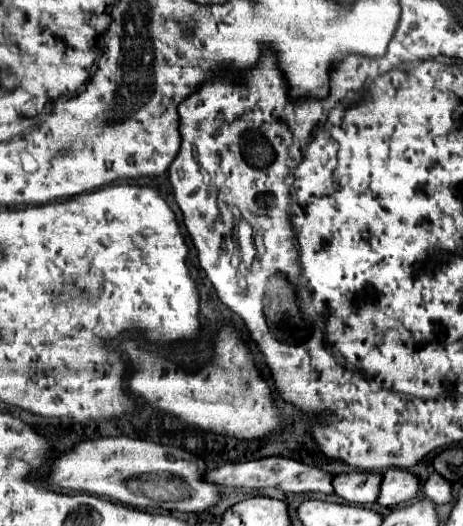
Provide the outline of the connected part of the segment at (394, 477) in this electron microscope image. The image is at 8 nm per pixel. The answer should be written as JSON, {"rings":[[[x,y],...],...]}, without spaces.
{"rings":[[[389,469],[383,473],[377,503],[383,507],[395,507],[395,505],[407,503],[415,497],[417,489],[419,489],[419,481],[415,475],[407,471]]]}

